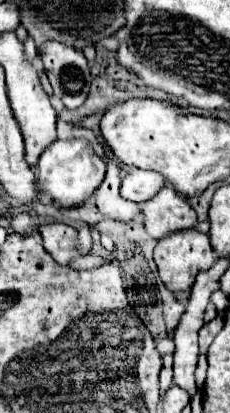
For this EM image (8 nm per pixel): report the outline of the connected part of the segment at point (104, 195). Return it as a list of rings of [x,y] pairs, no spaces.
[[[110,160],[106,178],[98,186],[98,190],[94,192],[96,206],[110,220],[130,222],[140,214],[140,204],[122,198],[118,188],[120,188],[120,168],[118,168],[118,164],[114,160]]]

